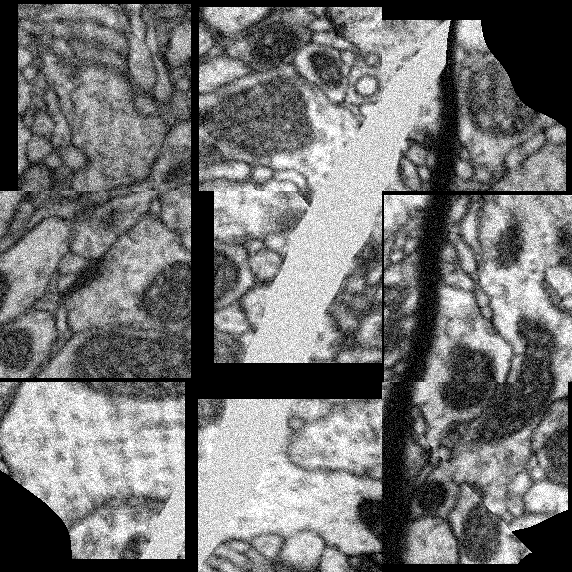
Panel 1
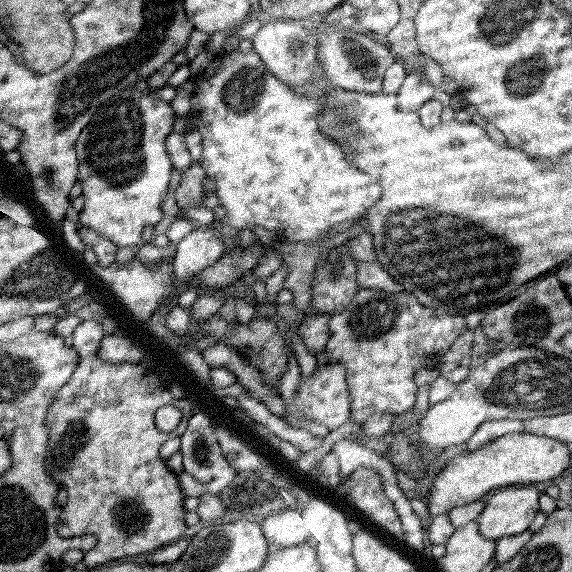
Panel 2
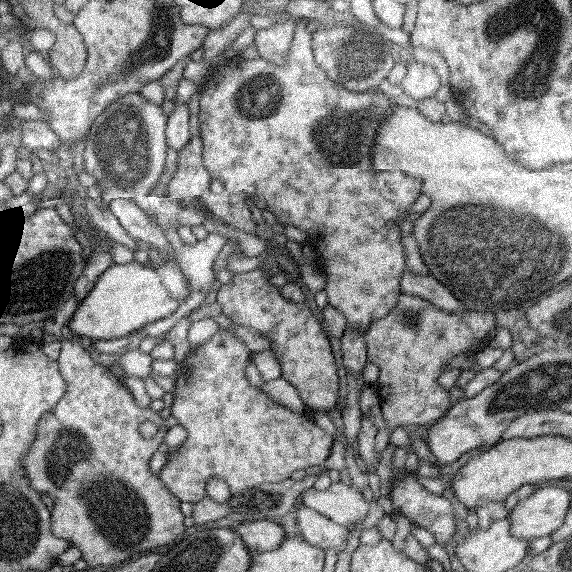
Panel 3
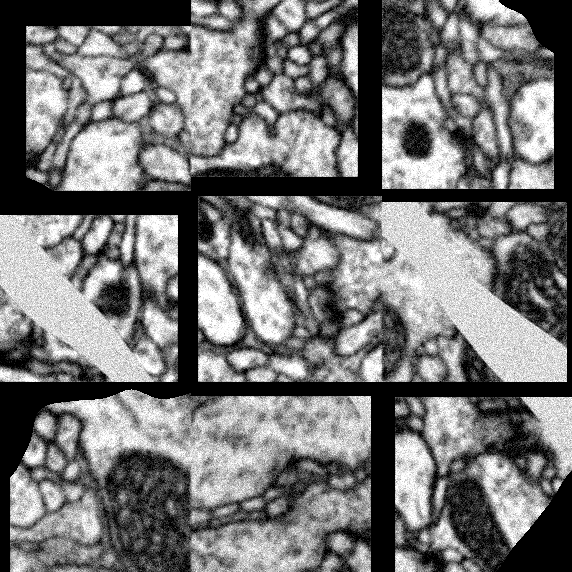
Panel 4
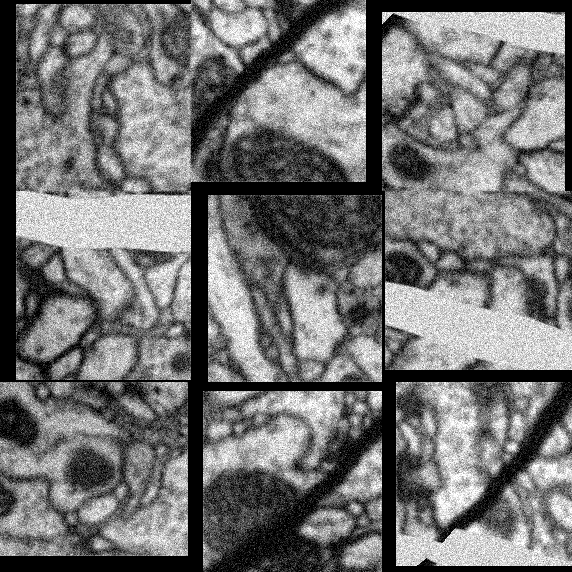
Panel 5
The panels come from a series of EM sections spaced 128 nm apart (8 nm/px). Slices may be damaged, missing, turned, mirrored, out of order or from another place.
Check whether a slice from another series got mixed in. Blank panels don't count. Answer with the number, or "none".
none

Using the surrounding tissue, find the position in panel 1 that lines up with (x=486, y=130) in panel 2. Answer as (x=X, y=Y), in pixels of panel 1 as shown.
(x=147, y=501)

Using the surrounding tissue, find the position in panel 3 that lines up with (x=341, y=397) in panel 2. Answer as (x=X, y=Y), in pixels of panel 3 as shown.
(x=380, y=393)

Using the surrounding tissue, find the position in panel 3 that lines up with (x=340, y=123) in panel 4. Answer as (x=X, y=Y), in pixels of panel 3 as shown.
(x=82, y=371)

